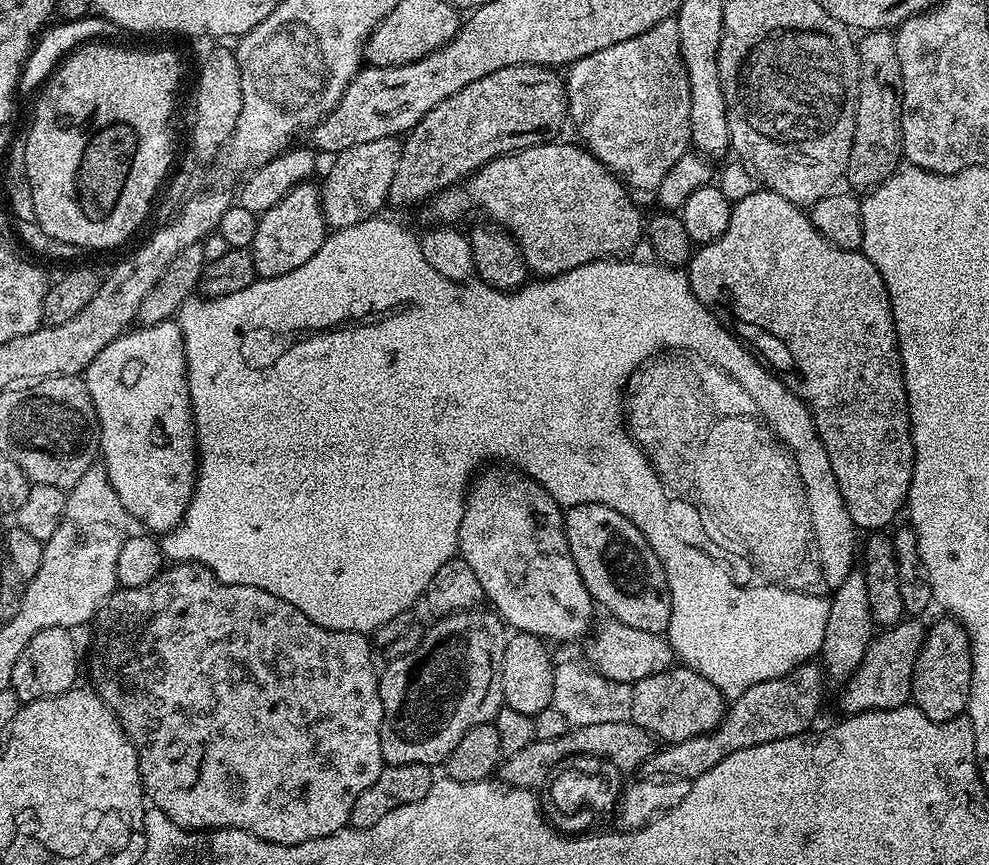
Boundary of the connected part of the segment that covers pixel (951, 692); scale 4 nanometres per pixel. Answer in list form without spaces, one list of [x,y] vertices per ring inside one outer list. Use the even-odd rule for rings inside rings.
[[[943,618],[927,629],[924,645],[914,662],[911,674],[911,703],[926,718],[941,724],[963,717],[968,710],[970,678],[972,677],[972,644],[958,620]]]

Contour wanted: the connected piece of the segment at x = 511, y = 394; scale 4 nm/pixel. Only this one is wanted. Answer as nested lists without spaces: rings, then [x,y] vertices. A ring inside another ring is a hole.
[[[373,218],[366,222],[358,222],[358,226],[346,226],[345,228],[335,229],[322,242],[318,254],[314,254],[314,258],[310,258],[310,262],[305,262],[303,266],[290,270],[290,274],[282,274],[278,278],[266,278],[265,280],[258,278],[253,284],[246,286],[246,290],[238,290],[234,294],[199,298],[200,300],[189,298],[181,306],[178,313],[178,323],[184,335],[188,393],[192,403],[192,420],[196,424],[198,467],[196,470],[196,488],[192,492],[188,509],[183,518],[180,519],[180,524],[172,529],[171,532],[163,533],[160,540],[160,548],[164,551],[165,557],[172,562],[203,564],[224,584],[254,586],[255,588],[266,590],[270,594],[282,598],[282,602],[290,602],[290,606],[302,610],[302,614],[306,614],[306,618],[310,618],[323,628],[372,634],[375,633],[378,626],[382,626],[382,622],[390,622],[390,618],[409,611],[413,607],[411,604],[416,599],[419,601],[425,595],[427,584],[434,574],[449,559],[457,555],[460,543],[460,527],[464,517],[465,495],[481,465],[485,462],[503,462],[505,465],[523,472],[531,480],[543,486],[550,494],[550,498],[554,498],[559,502],[561,509],[567,510],[579,504],[601,504],[602,506],[610,506],[614,510],[618,510],[618,514],[622,514],[627,520],[634,522],[634,526],[638,526],[638,530],[644,535],[646,542],[650,542],[654,554],[658,554],[658,562],[662,562],[662,570],[668,576],[668,593],[670,594],[670,606],[672,609],[670,610],[670,622],[668,623],[666,639],[671,644],[673,653],[678,657],[679,663],[683,667],[693,668],[698,674],[702,674],[702,678],[706,678],[714,686],[718,686],[718,690],[723,692],[729,701],[736,700],[742,694],[746,694],[746,690],[750,690],[750,686],[758,686],[758,682],[766,682],[770,678],[782,678],[786,673],[793,672],[799,664],[809,663],[819,653],[826,634],[826,617],[824,617],[823,602],[821,600],[804,600],[804,596],[792,596],[784,592],[740,592],[740,588],[736,588],[733,584],[728,584],[728,576],[724,576],[724,572],[720,572],[720,568],[716,568],[716,564],[712,564],[712,560],[708,560],[708,556],[700,556],[700,552],[696,552],[696,548],[684,548],[684,544],[680,544],[680,540],[676,540],[676,536],[672,536],[672,532],[668,532],[668,516],[664,516],[664,496],[660,496],[660,484],[656,484],[656,476],[652,476],[652,472],[648,472],[648,464],[642,462],[644,456],[652,456],[656,466],[664,474],[664,478],[672,484],[672,488],[676,488],[680,494],[684,494],[688,500],[692,500],[696,506],[700,506],[700,510],[704,514],[704,520],[706,520],[706,526],[710,526],[710,536],[718,544],[722,544],[728,550],[752,556],[776,580],[786,582],[790,586],[806,586],[806,588],[816,590],[818,594],[826,594],[826,590],[830,588],[830,582],[838,582],[840,584],[842,578],[846,578],[846,574],[853,571],[852,555],[855,552],[857,555],[858,552],[858,540],[856,544],[858,529],[852,523],[850,514],[842,502],[842,494],[838,490],[838,482],[834,481],[832,484],[812,486],[811,490],[808,489],[808,484],[804,484],[804,472],[800,472],[800,460],[796,460],[796,448],[822,446],[822,442],[816,433],[812,416],[808,413],[808,407],[736,339],[723,320],[719,320],[696,297],[687,275],[680,268],[669,268],[668,265],[659,262],[647,264],[644,260],[632,260],[636,258],[609,258],[606,260],[595,260],[586,266],[578,266],[574,270],[563,272],[557,276],[529,279],[527,284],[522,284],[515,290],[495,288],[483,282],[461,282],[438,274],[438,270],[434,270],[434,266],[430,266],[430,262],[426,262],[426,254],[422,254],[422,246],[417,233],[412,233],[410,229],[403,228],[402,225],[395,224],[392,220],[380,219]],[[810,520],[816,520],[816,532],[820,535],[820,538],[812,536]],[[820,556],[824,556],[824,564],[820,564],[816,560]]]

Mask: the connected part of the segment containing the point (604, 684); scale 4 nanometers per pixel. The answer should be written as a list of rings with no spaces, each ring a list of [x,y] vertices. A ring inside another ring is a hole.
[[[570,660],[554,666],[552,707],[561,711],[569,727],[594,726],[595,723],[630,722],[633,714],[633,690],[628,683],[606,679],[585,663]]]

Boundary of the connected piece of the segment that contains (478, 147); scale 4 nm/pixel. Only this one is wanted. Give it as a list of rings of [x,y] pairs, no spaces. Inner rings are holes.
[[[538,64],[506,66],[502,70],[494,70],[494,74],[486,74],[486,78],[478,78],[478,82],[470,82],[470,86],[458,90],[458,94],[450,94],[450,98],[446,98],[446,102],[438,102],[438,106],[434,106],[434,110],[430,110],[430,114],[426,114],[426,118],[419,120],[412,128],[412,131],[403,137],[400,157],[398,158],[398,170],[394,170],[394,182],[390,182],[388,204],[391,207],[404,208],[407,204],[418,203],[419,200],[429,201],[432,197],[435,197],[437,192],[442,192],[445,188],[451,188],[452,185],[461,183],[465,178],[471,176],[473,172],[481,168],[483,164],[490,163],[497,156],[510,152],[520,152],[523,148],[532,148],[536,144],[546,144],[555,141],[559,137],[556,135],[563,130],[564,123],[567,122],[568,116],[570,117],[568,85],[565,77],[561,73],[559,76],[556,72],[559,71]]]

